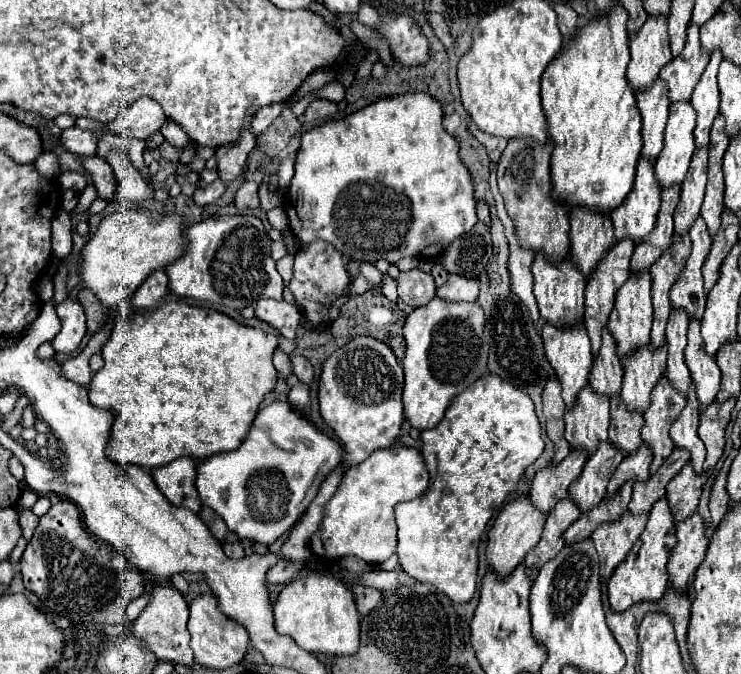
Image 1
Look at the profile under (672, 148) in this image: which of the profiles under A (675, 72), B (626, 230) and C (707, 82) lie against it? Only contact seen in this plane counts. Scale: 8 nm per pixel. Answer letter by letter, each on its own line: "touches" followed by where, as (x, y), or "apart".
A: touches (680, 103)
B: touches (656, 179)
C: touches (694, 125)

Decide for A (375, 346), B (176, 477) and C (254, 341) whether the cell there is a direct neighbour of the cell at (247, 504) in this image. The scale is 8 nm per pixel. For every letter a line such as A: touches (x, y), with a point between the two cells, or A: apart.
A: touches (341, 445)
B: touches (195, 484)
C: touches (230, 450)

